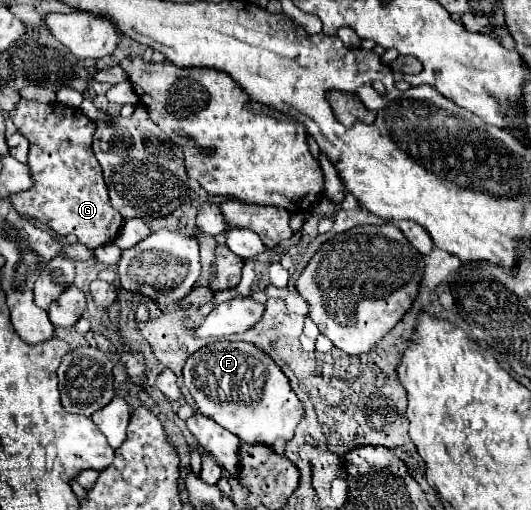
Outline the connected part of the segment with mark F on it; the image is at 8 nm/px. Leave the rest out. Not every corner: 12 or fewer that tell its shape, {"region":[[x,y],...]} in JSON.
{"region":[[210,343],[182,375],[242,441],[288,441],[304,405],[252,343]]}

